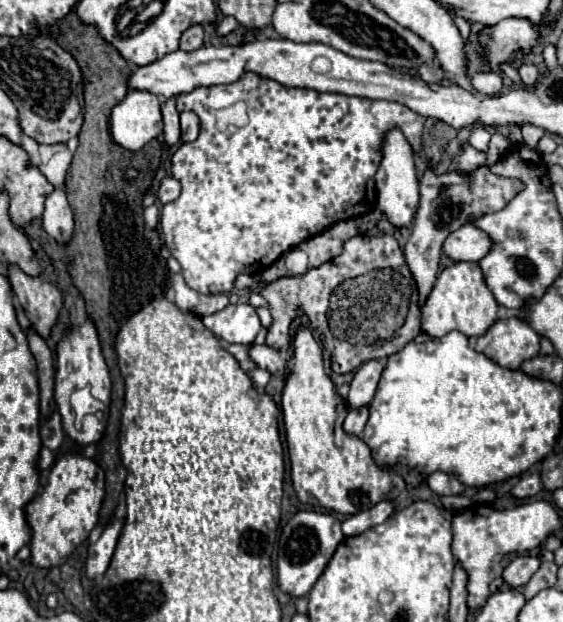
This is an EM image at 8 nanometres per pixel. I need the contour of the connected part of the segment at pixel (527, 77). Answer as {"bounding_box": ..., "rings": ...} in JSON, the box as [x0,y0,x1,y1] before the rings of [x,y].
{"bounding_box":[518,62,538,86],"rings":[[[522,62],[522,66],[518,68],[518,74],[522,78],[522,84],[532,86],[536,82],[536,78],[538,78],[538,68],[532,62]]]}

